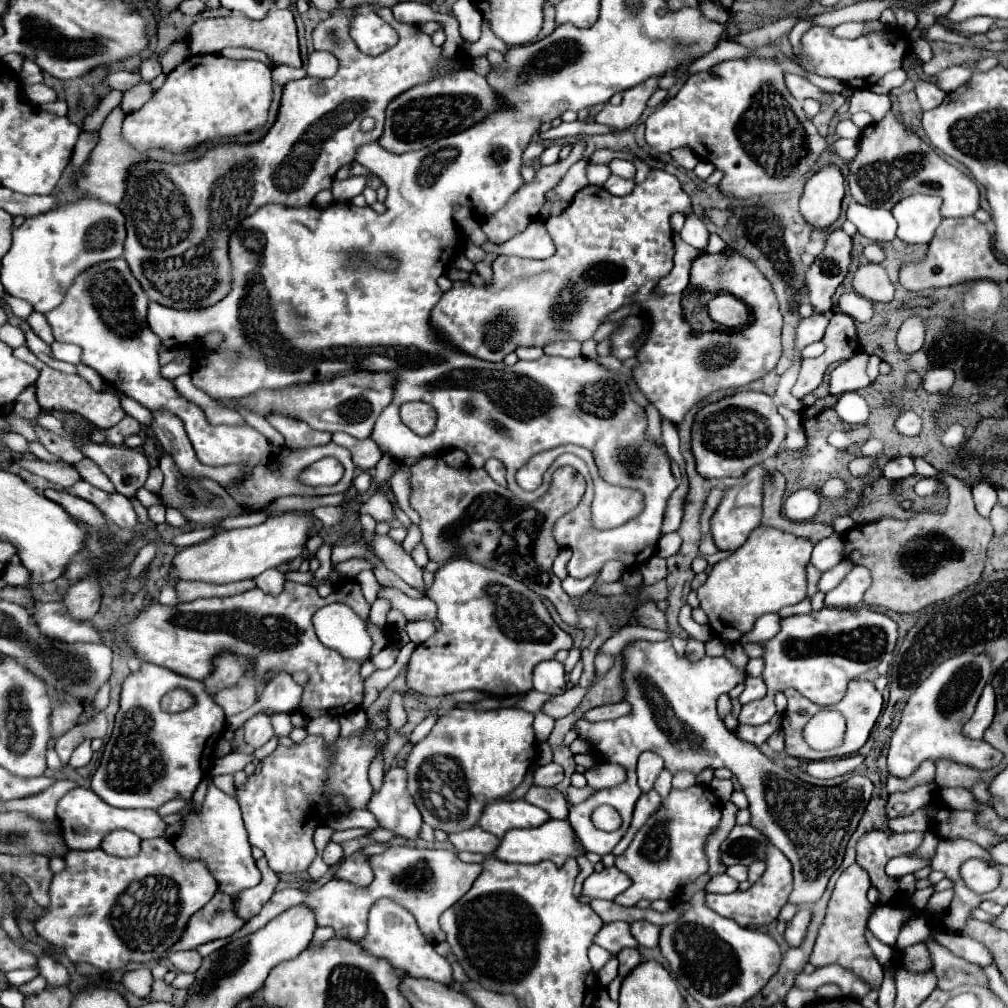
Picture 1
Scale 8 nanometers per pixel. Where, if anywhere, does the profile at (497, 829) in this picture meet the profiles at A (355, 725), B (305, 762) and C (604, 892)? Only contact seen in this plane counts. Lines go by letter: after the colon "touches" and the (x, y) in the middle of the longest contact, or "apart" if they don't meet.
A: apart
B: apart
C: apart

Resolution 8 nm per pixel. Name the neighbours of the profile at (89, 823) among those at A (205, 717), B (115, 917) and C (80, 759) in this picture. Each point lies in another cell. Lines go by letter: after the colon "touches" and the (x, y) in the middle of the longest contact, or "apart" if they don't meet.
A: touches (114, 805)
B: touches (85, 849)
C: apart

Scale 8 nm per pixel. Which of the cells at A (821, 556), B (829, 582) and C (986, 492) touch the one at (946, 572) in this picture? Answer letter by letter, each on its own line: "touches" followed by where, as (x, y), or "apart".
A: touches (842, 547)
B: touches (850, 561)
C: touches (975, 506)

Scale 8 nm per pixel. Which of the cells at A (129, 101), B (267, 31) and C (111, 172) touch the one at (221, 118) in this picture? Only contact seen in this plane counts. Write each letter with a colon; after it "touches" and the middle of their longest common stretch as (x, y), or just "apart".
A: touches (141, 106)
B: touches (205, 53)
C: touches (126, 139)

